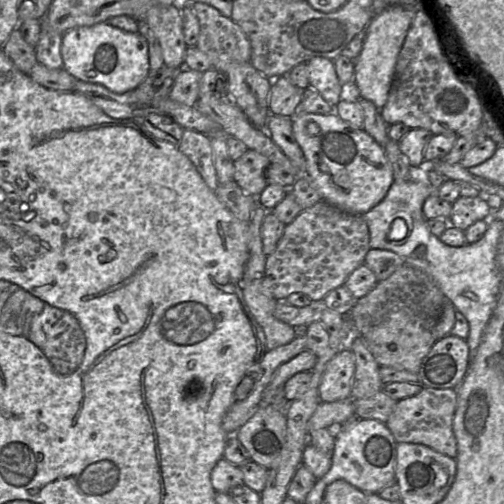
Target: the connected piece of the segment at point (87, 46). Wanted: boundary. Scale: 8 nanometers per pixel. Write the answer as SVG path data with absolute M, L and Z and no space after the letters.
M106 22L66 31L60 52L63 68L77 80L100 84L119 94L135 89L150 70L146 38L138 32L128 32Z

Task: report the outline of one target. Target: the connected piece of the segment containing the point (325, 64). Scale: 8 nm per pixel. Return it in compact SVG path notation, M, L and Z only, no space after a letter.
M313 57L307 61L310 86L333 107L340 99L343 86L341 85L334 61L326 57Z

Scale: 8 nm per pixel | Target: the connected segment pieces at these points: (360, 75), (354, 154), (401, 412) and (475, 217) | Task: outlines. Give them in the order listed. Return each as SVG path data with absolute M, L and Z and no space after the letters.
M390 5L376 14L365 29L363 46L355 60L354 84L360 97L371 101L379 109L388 100L397 59L417 10L417 6Z
M298 111L295 116L292 118L292 126L293 126L293 134L294 137L299 144L300 148L302 149L305 159L306 159L306 174L300 175L307 175L313 186L317 189L319 194L321 195L322 200L326 201L327 203L331 204L332 206L356 215L363 215L364 213L371 210L377 204L379 204L384 197L386 196L387 192L389 191L390 187L394 182L393 176L393 168L387 159L385 149L381 145L379 145L373 137L371 137L363 128L355 128L348 122L342 120L336 113L330 113L328 115L318 115L313 113L306 113Z
M423 387L417 394L397 401L385 424L397 443L422 444L450 458L456 458L457 441L453 432L453 419L457 403L456 389Z
M460 196L452 204L449 220L454 227L465 231L476 221L482 220L489 216L491 216L491 208L485 200L479 196Z

